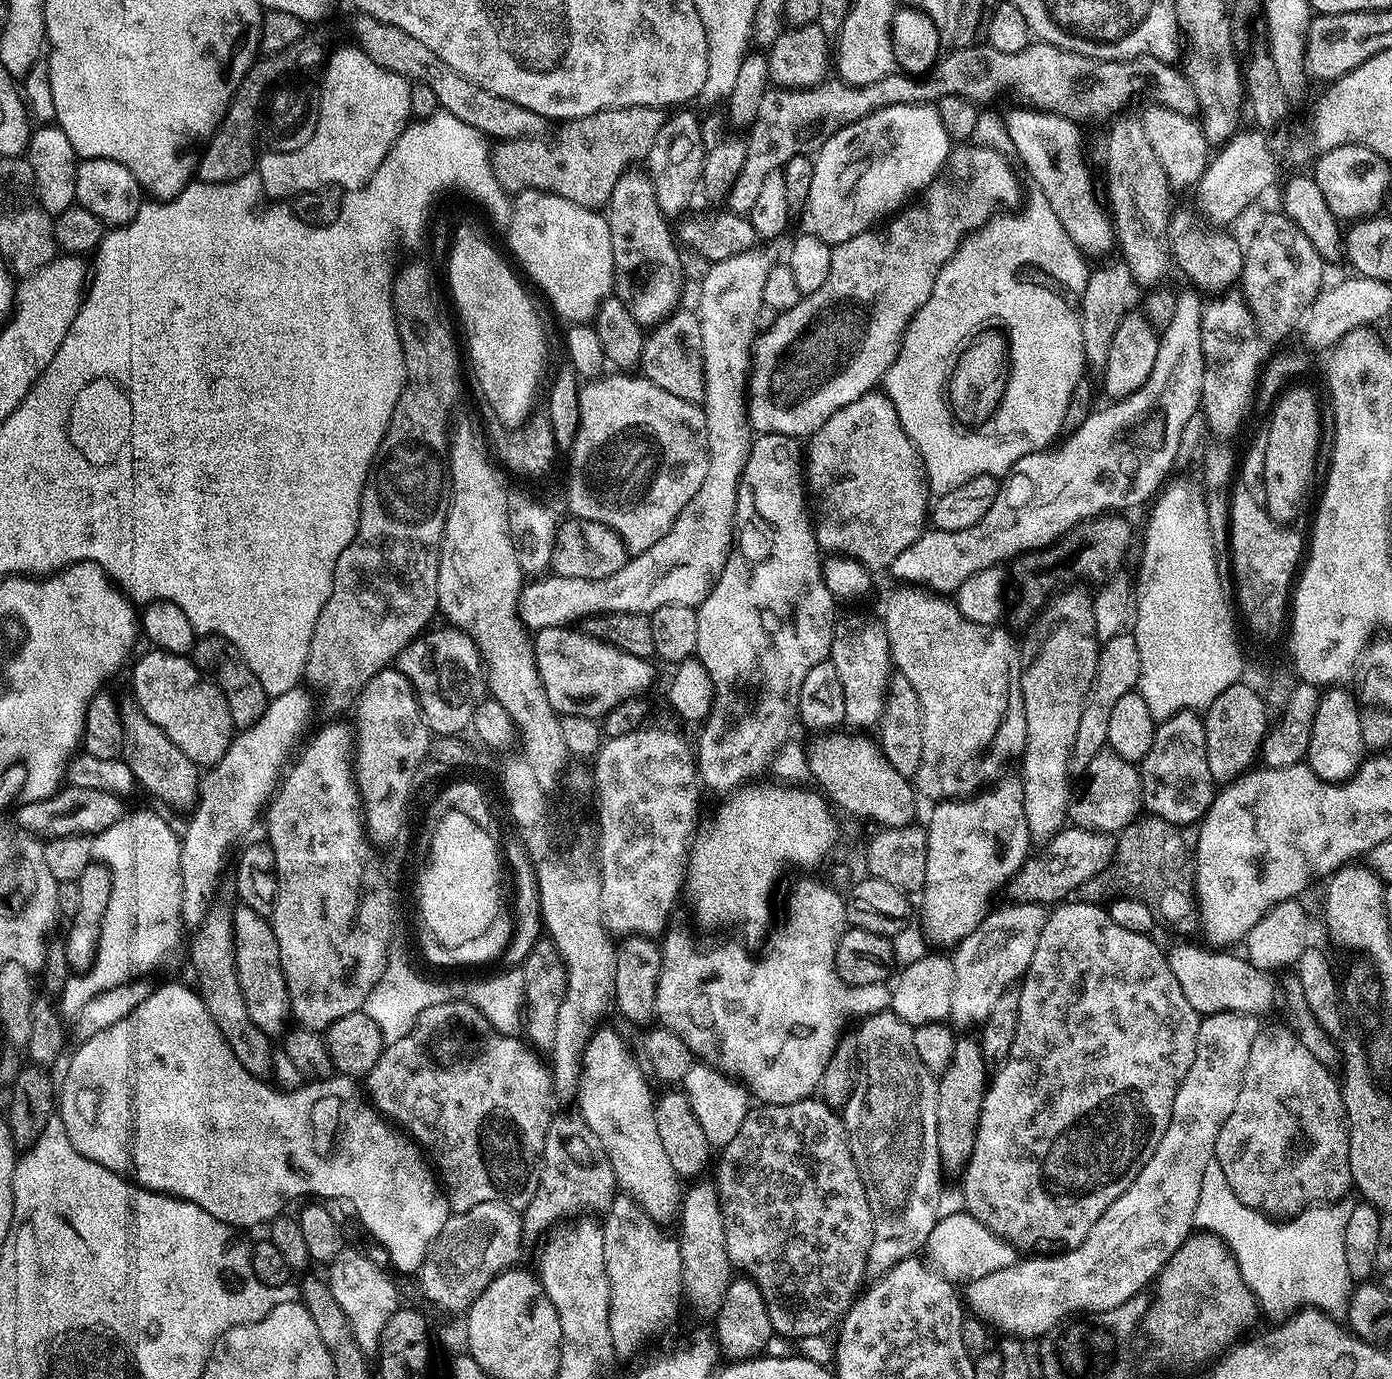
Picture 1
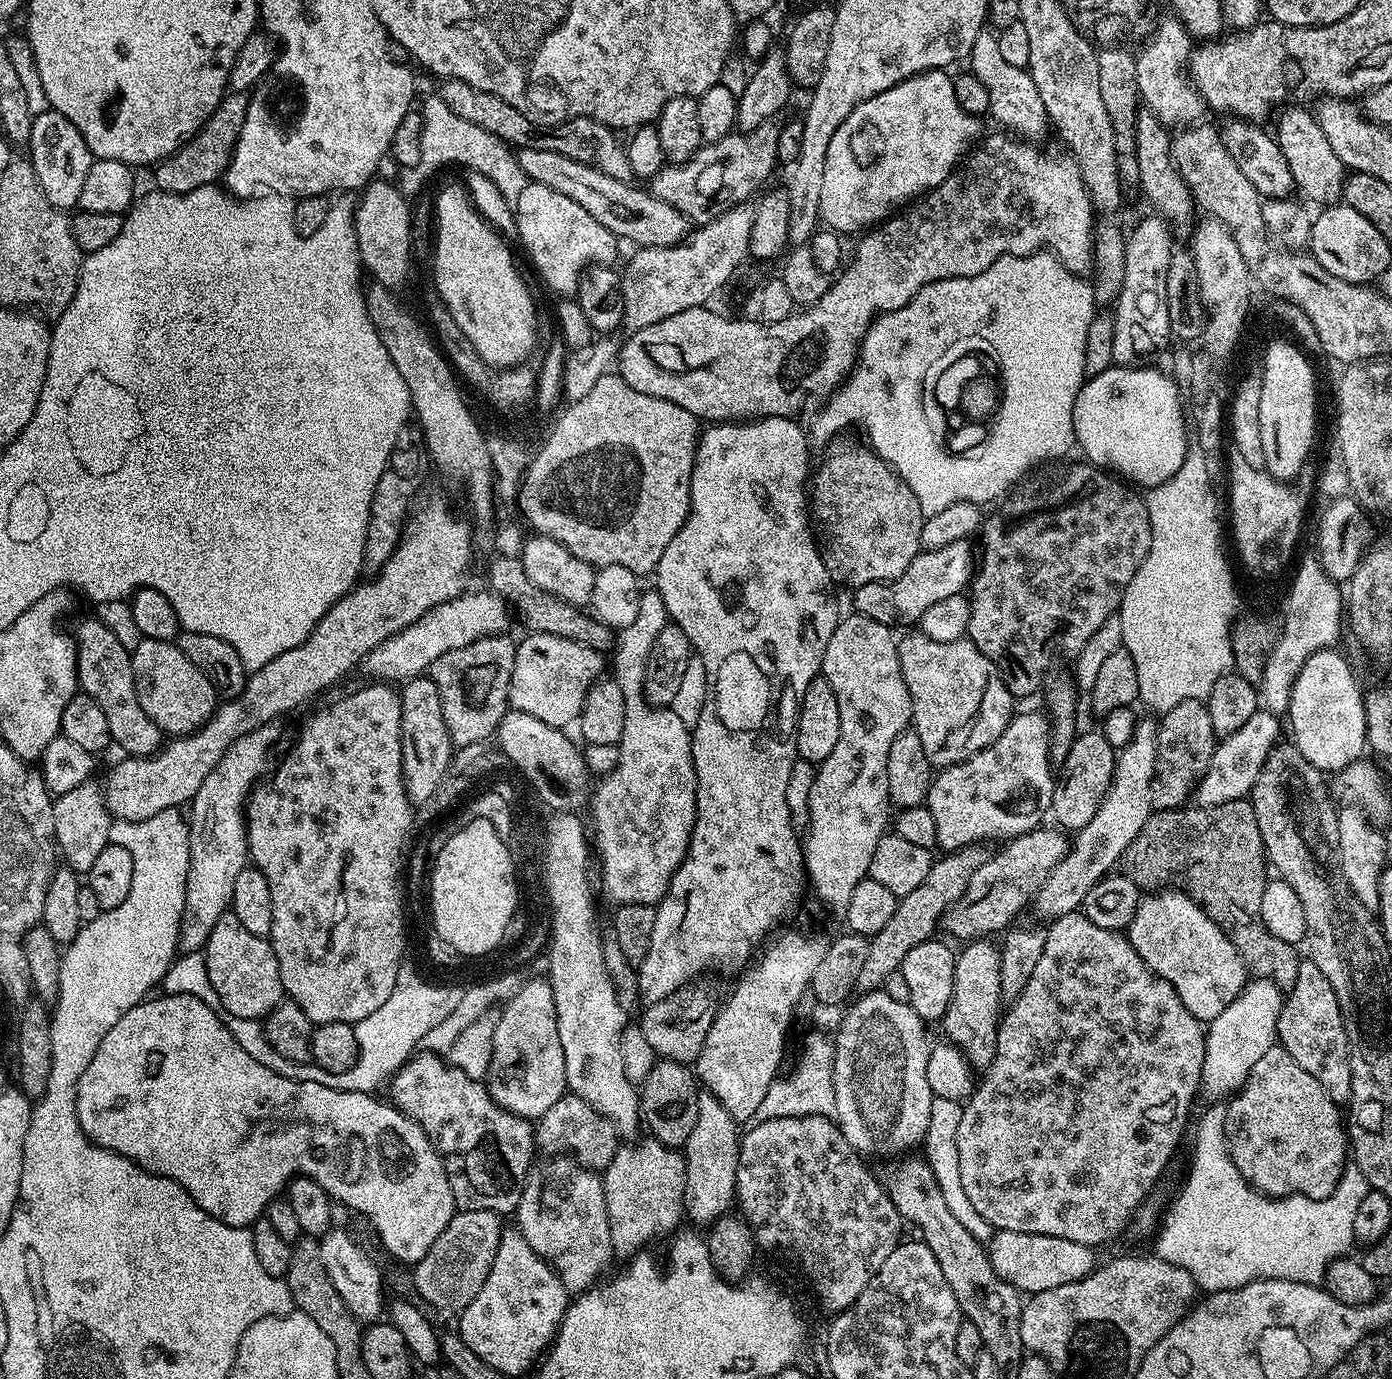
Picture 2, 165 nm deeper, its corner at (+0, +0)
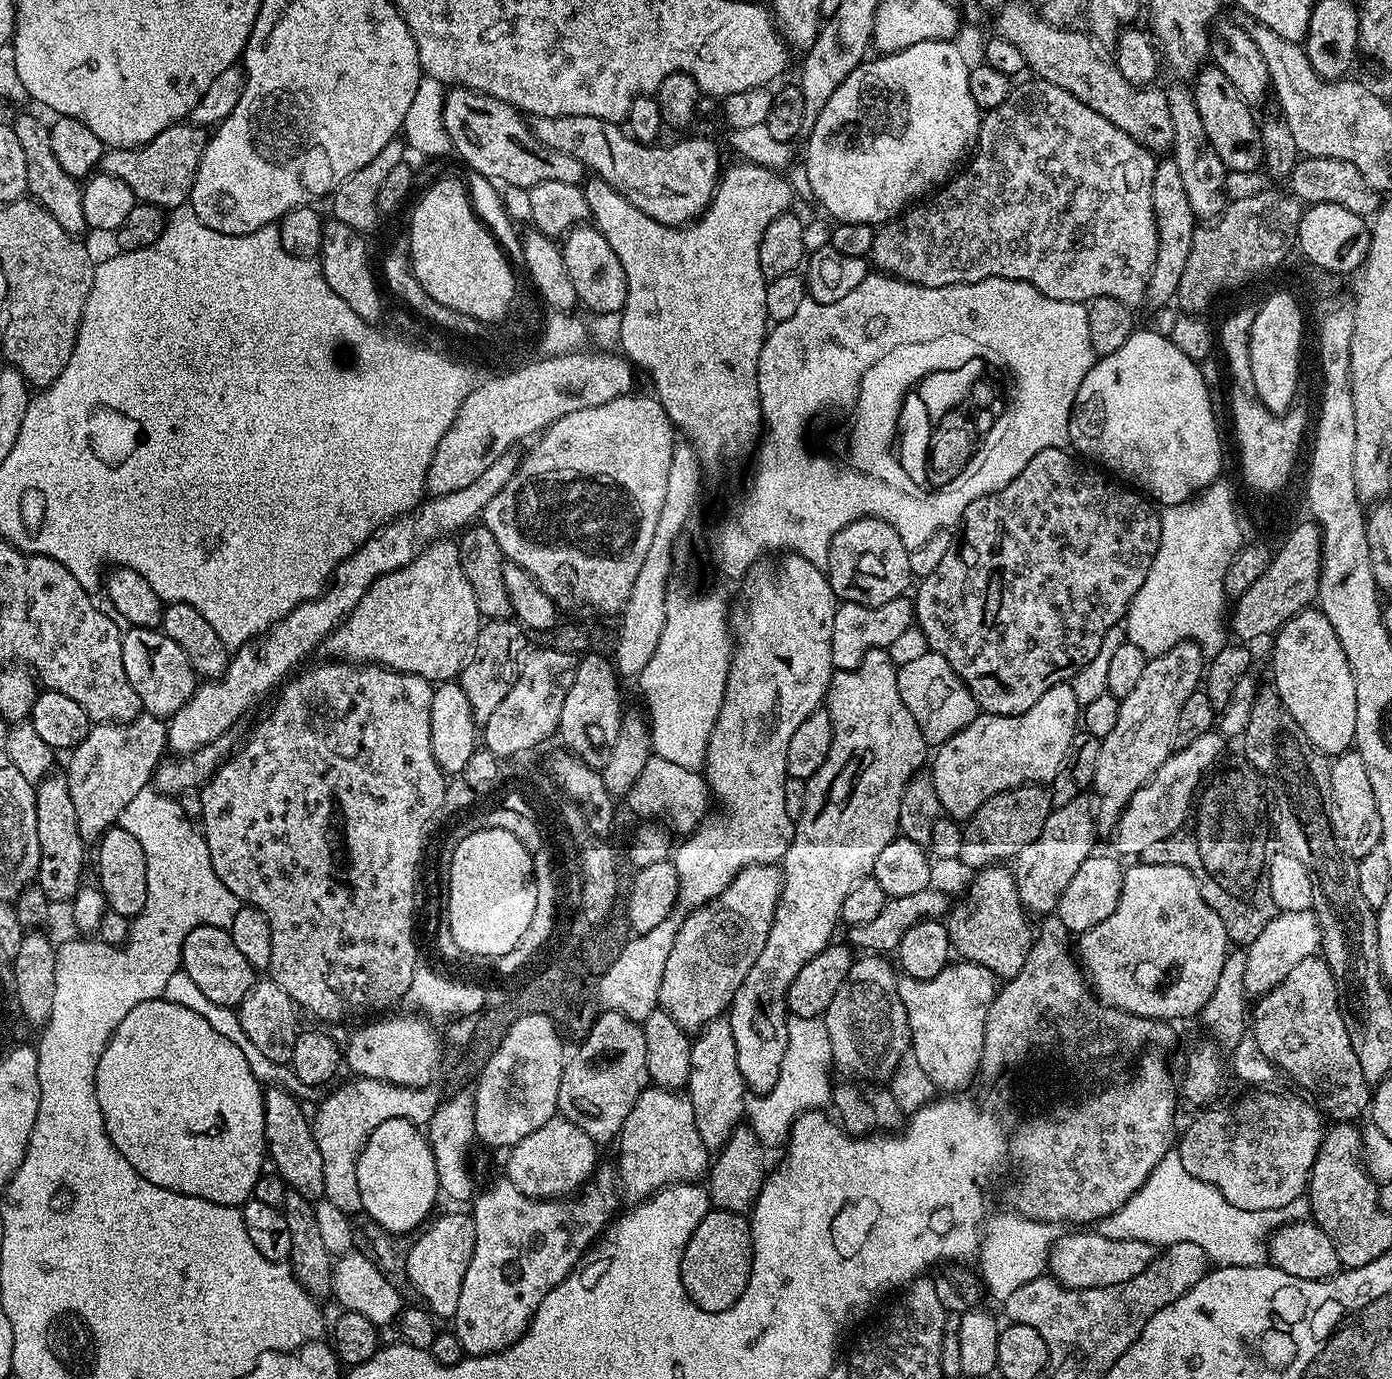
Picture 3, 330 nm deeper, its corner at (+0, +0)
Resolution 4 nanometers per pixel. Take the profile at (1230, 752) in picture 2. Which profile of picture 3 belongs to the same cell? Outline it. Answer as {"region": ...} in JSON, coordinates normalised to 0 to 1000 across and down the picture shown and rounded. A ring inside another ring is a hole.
{"region":[[[871,529],[858,535],[854,540],[846,542],[805,589],[802,600],[797,603],[800,615],[798,617],[805,622],[818,622],[830,611],[843,607],[844,603],[850,599],[851,594],[855,592],[853,585],[857,585],[858,578],[863,571],[862,562],[871,556],[870,554],[879,545],[879,540],[880,534],[877,534],[876,530]]]}

